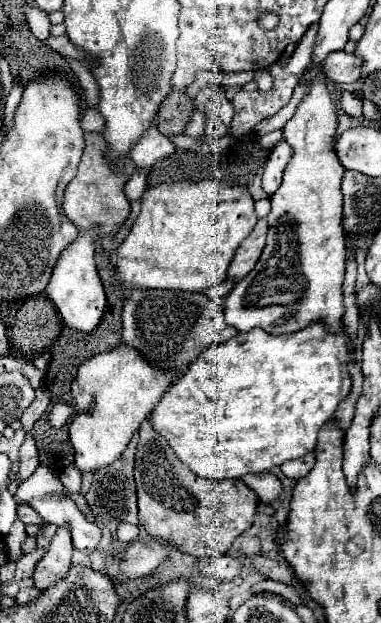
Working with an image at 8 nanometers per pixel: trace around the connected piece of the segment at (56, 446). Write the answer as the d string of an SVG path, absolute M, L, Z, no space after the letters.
M39 419L33 427L33 437L37 441L39 459L43 465L49 465L53 469L63 469L65 465L73 463L75 451L69 443L69 433L65 429L57 431L47 425L45 419Z

